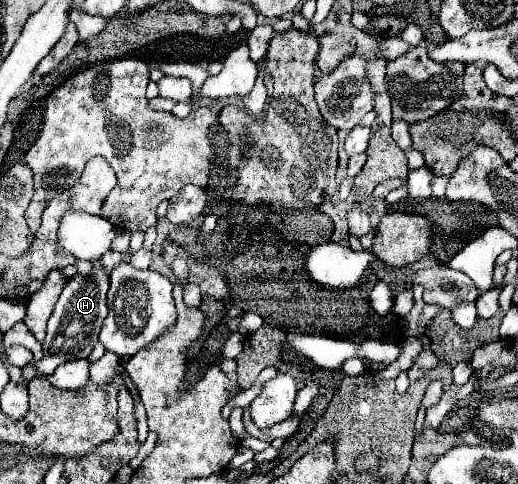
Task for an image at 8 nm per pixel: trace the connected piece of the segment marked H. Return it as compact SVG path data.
M93 260L93 274L83 276L77 274L65 282L65 288L57 300L57 306L47 322L47 336L43 340L43 358L31 360L29 366L43 376L55 372L55 368L63 362L87 358L93 346L97 344L99 328L107 316L107 290L109 290L109 274L105 272L101 260Z

